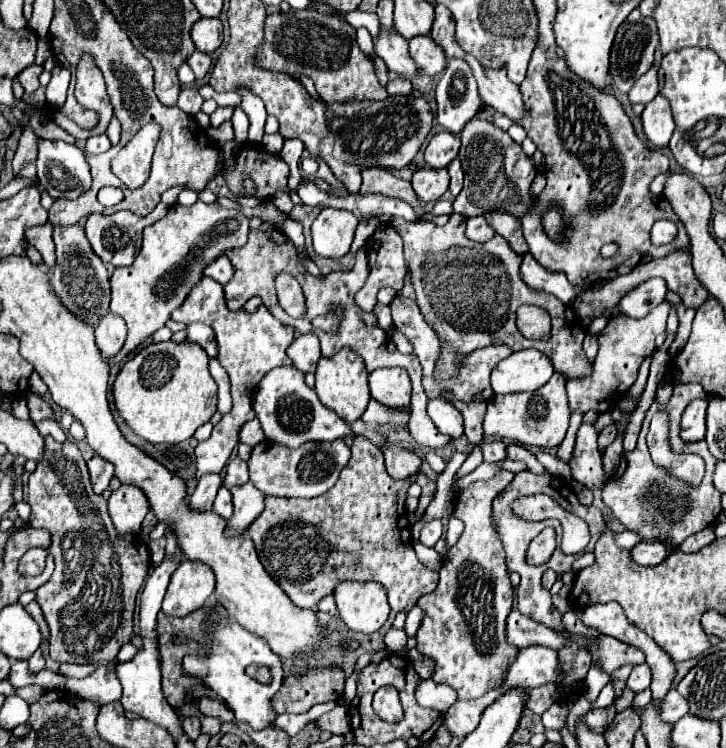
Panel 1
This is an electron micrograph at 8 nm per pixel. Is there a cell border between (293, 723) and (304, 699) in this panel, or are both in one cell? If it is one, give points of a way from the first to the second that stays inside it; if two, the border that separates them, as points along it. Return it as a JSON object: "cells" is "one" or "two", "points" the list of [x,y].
{"cells":"two","points":[[278,715],[286,713],[304,714],[317,704],[322,704],[330,701],[338,701]]}

